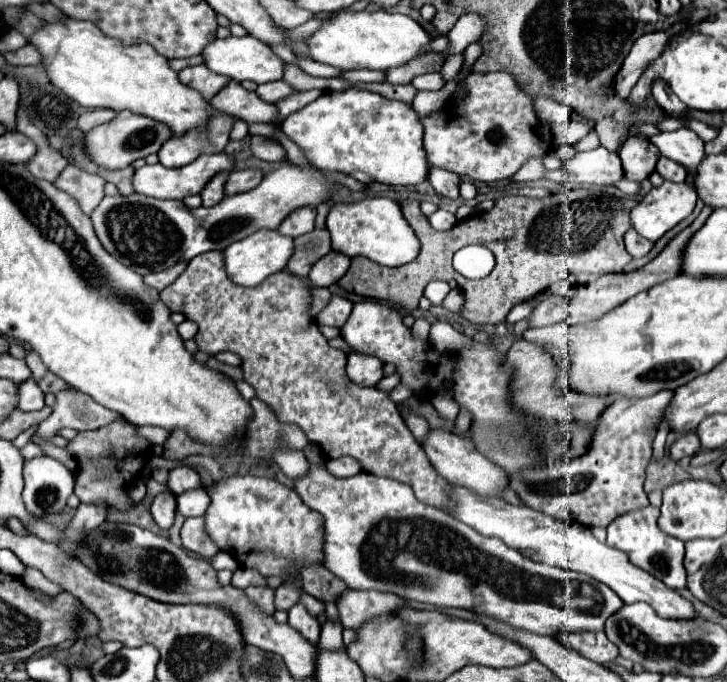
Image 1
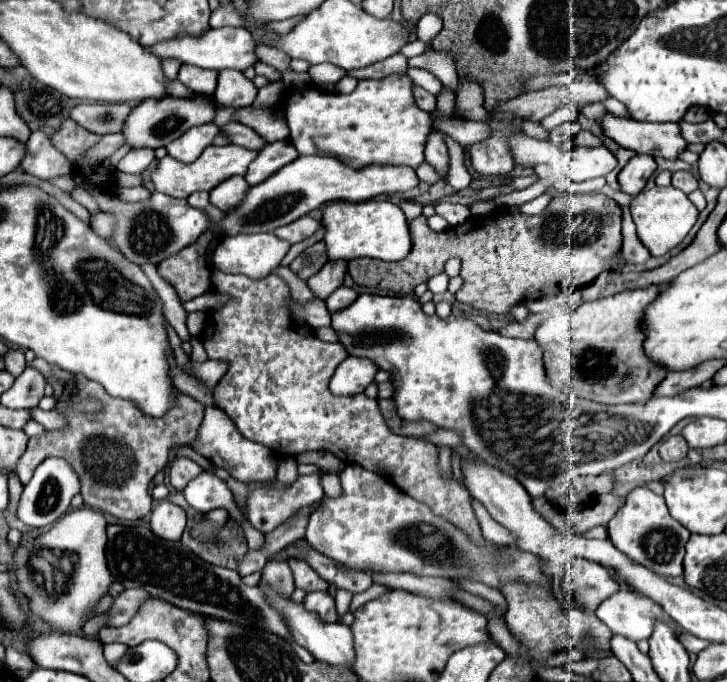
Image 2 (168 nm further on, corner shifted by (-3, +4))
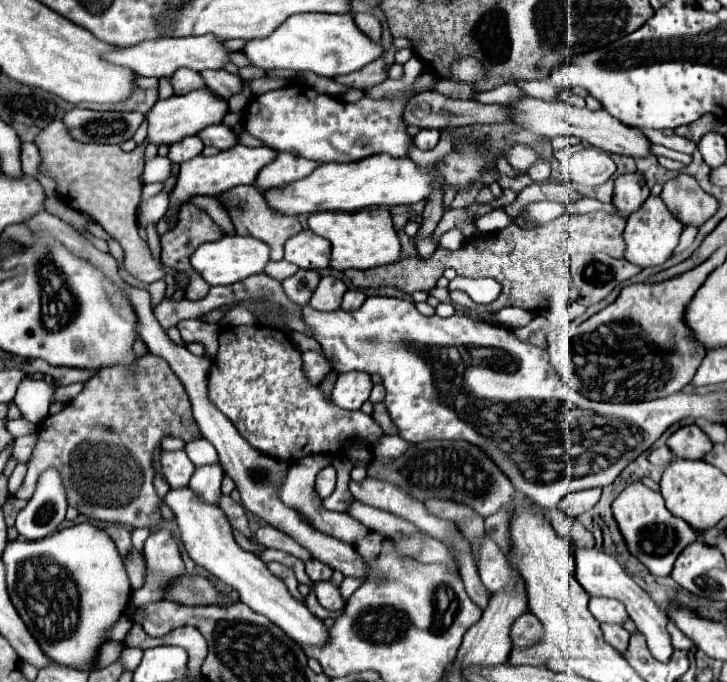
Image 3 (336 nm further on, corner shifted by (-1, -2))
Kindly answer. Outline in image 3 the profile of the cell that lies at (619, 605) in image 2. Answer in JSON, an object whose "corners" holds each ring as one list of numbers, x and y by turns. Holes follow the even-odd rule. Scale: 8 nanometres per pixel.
{"corners":[[590,597,588,605,590,613,600,621,600,623,624,623,628,619,626,609,622,607,620,601,608,599,608,597]]}

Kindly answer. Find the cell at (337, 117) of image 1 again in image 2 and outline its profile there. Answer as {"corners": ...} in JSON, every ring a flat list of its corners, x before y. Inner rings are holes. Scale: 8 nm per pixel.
{"corners":[[388,75,384,79,362,79,362,81,358,81,358,87,352,93,346,93,346,95,344,93,324,93,322,89,316,89,316,87,292,91,290,97,286,99,286,121,288,121,288,127,290,127,290,141,294,143,294,147,298,143,300,155,314,155,314,153,332,155,352,169,364,169,364,167,370,167,370,165,408,165,412,169,416,169,420,163,424,163,424,147,426,147,428,135,432,133,432,115,422,111,420,107,416,107,414,99,412,99,412,81,410,81,408,75]]}

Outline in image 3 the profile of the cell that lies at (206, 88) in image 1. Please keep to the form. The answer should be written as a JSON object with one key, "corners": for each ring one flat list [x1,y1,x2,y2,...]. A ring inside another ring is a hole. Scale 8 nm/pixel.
{"corners":[[178,69,172,77,170,77,170,83,174,87,174,95,186,95,190,91,196,91,196,89,202,89,206,87,202,77,192,71,192,69]]}

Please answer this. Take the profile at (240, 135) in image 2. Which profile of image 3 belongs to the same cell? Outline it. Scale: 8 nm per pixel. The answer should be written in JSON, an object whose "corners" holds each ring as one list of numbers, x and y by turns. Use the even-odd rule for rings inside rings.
{"corners":[[222,123,204,127,202,131,198,131,198,137,202,139,204,145,212,145,216,149,230,149,230,147,234,147,238,143,236,135]]}

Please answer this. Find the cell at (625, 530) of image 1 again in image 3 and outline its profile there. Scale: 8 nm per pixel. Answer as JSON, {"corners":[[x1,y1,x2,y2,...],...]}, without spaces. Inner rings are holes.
{"corners":[[640,481,624,487,624,491,614,499,612,511,622,529,622,535,626,537,630,553,634,553,634,557,638,557,650,569,650,573,656,573,658,577,670,575,674,561,682,549,700,539,692,525,666,509,660,491,652,491]]}

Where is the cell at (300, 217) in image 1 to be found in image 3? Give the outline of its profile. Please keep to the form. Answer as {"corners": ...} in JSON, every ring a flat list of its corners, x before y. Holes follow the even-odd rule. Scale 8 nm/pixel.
{"corners":[[308,229,286,241,284,259,300,269,328,269,330,267,330,241,310,233]]}

